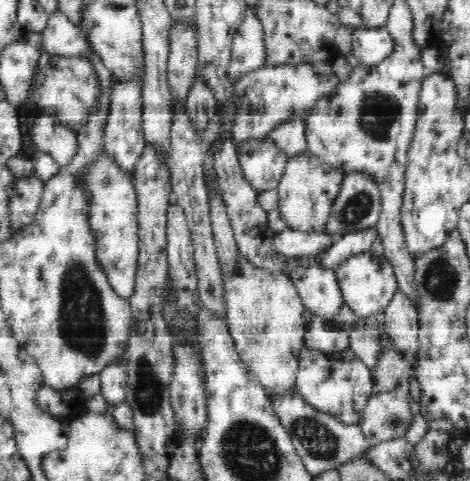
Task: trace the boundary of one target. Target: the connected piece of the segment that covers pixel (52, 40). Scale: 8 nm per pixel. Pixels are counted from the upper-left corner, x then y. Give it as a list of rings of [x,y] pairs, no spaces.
[[[59,10],[49,16],[48,24],[40,36],[41,50],[46,50],[50,55],[89,56],[89,41],[85,38],[84,30],[72,24]]]

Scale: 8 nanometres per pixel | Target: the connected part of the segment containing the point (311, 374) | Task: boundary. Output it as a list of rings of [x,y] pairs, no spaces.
[[[302,344],[298,364],[295,390],[313,410],[332,415],[344,424],[358,426],[362,422],[368,399],[375,392],[373,373],[349,348],[341,353],[324,355]]]

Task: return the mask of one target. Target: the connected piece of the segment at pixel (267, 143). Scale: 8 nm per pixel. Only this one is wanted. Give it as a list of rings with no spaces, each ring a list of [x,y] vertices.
[[[270,135],[262,141],[250,138],[238,151],[240,167],[252,189],[261,192],[274,190],[282,180],[288,158],[278,149]]]

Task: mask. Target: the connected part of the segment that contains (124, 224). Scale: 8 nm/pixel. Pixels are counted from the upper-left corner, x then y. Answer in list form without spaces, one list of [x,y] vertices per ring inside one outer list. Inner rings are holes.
[[[106,150],[104,160],[88,172],[88,188],[92,188],[92,226],[96,228],[96,236],[100,236],[100,262],[107,279],[122,299],[129,300],[135,291],[135,278],[139,258],[139,226],[137,217],[137,194],[133,179],[126,175]]]

